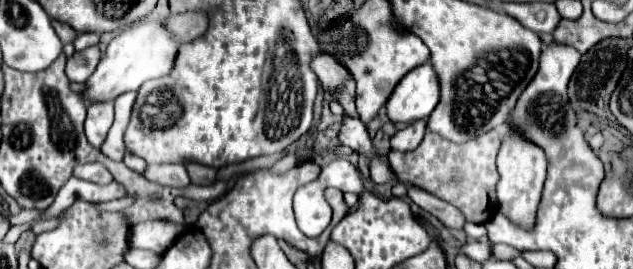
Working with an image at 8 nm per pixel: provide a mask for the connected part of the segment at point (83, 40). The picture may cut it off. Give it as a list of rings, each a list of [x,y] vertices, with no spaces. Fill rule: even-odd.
[[[79,34],[79,36],[75,38],[73,46],[75,46],[75,50],[85,50],[85,48],[97,44],[97,42],[99,42],[99,36],[97,36],[97,34]]]

